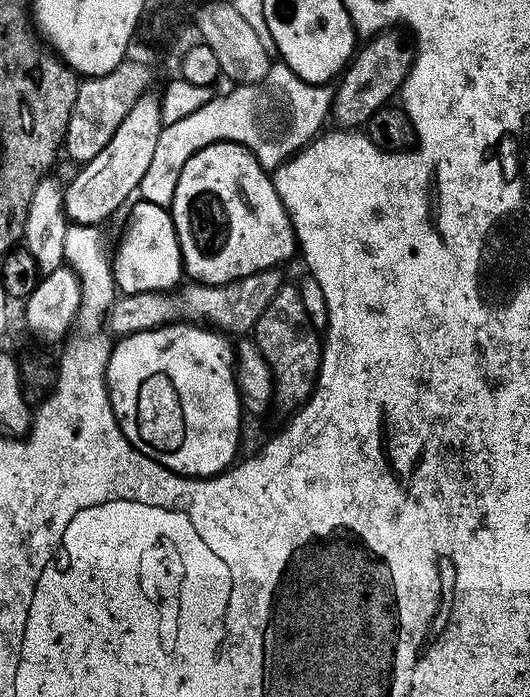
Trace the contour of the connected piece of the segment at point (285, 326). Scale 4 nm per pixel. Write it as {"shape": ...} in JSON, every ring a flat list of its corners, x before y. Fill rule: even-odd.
{"shape":[[281,286,274,294,268,309,258,318,254,339,262,358,272,371,272,387,277,401,280,400,291,410,299,409,300,405,312,395,316,387,316,379,320,373,320,357,322,355,321,333,311,324,306,308,302,304,296,286]]}

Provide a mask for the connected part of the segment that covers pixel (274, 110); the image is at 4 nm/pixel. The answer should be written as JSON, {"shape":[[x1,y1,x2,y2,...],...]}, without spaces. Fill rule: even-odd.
{"shape":[[268,80,264,84,264,116,268,116,268,124,260,124,260,88,257,84,237,84,229,87,225,96,213,95,206,106,198,106,194,114,186,114,186,118,173,124,163,125,158,134,158,146,154,149,154,159,142,178,138,189,139,199,154,202,158,206,168,208,174,198,174,186,178,186,178,174,182,174,182,166,190,162,198,150,211,144,240,144,255,156,256,161,265,170,279,169,285,160,301,151,316,136,308,124,308,116,304,116,304,124,296,124,296,128,288,128,284,124,284,108,288,108,288,100,292,100,292,112,300,108,300,96,304,96,305,80]]}

